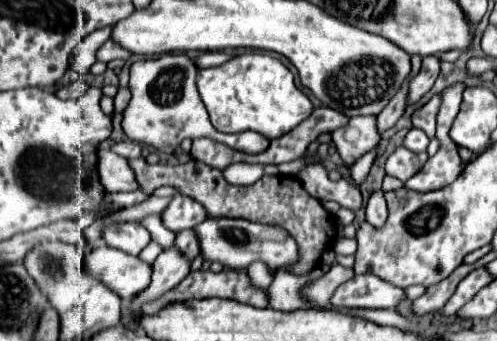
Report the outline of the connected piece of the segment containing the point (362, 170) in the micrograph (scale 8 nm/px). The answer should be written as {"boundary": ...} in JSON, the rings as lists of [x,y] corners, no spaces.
{"boundary":[[[378,146],[370,152],[370,154],[366,154],[366,156],[362,156],[362,158],[358,158],[356,162],[354,162],[354,166],[350,168],[352,170],[352,178],[356,180],[356,184],[360,184],[364,178],[366,178],[366,174],[368,174],[368,170],[370,170],[370,166],[372,166],[372,162],[374,162],[374,156],[376,156],[376,150],[378,150]]]}

